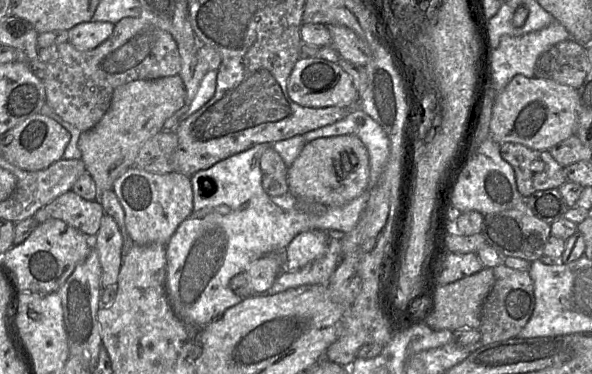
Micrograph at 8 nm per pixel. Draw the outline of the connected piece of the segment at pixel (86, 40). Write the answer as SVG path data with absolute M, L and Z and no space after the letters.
M90 21L80 23L68 31L68 41L80 51L98 47L113 33L114 24L110 22Z

